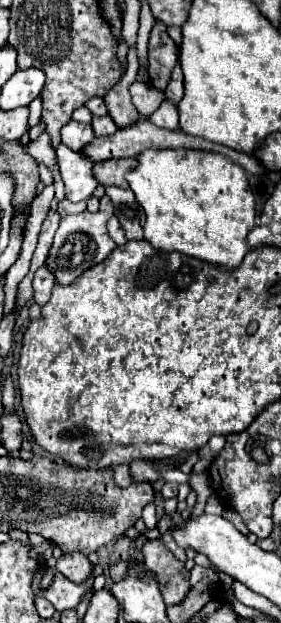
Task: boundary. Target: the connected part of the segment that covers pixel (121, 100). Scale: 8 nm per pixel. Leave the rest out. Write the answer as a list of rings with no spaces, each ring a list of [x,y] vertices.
[[[132,48],[128,52],[128,70],[124,74],[124,78],[114,84],[108,94],[104,96],[106,108],[108,108],[108,116],[114,120],[114,124],[118,128],[126,128],[130,124],[134,124],[138,120],[138,110],[134,108],[132,100],[130,100],[130,92],[128,86],[136,80],[138,74],[138,58],[136,58],[136,48]]]

